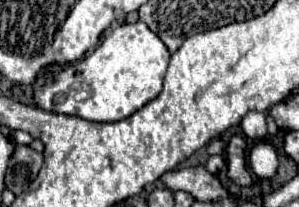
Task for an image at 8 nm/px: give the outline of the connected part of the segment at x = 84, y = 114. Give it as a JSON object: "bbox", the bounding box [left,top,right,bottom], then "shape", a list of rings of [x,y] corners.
{"bbox":[34,23,170,121],"shape":[[[126,23],[112,29],[84,59],[58,71],[50,83],[34,89],[36,105],[44,111],[76,115],[88,121],[120,121],[162,91],[170,53],[146,23]]]}

